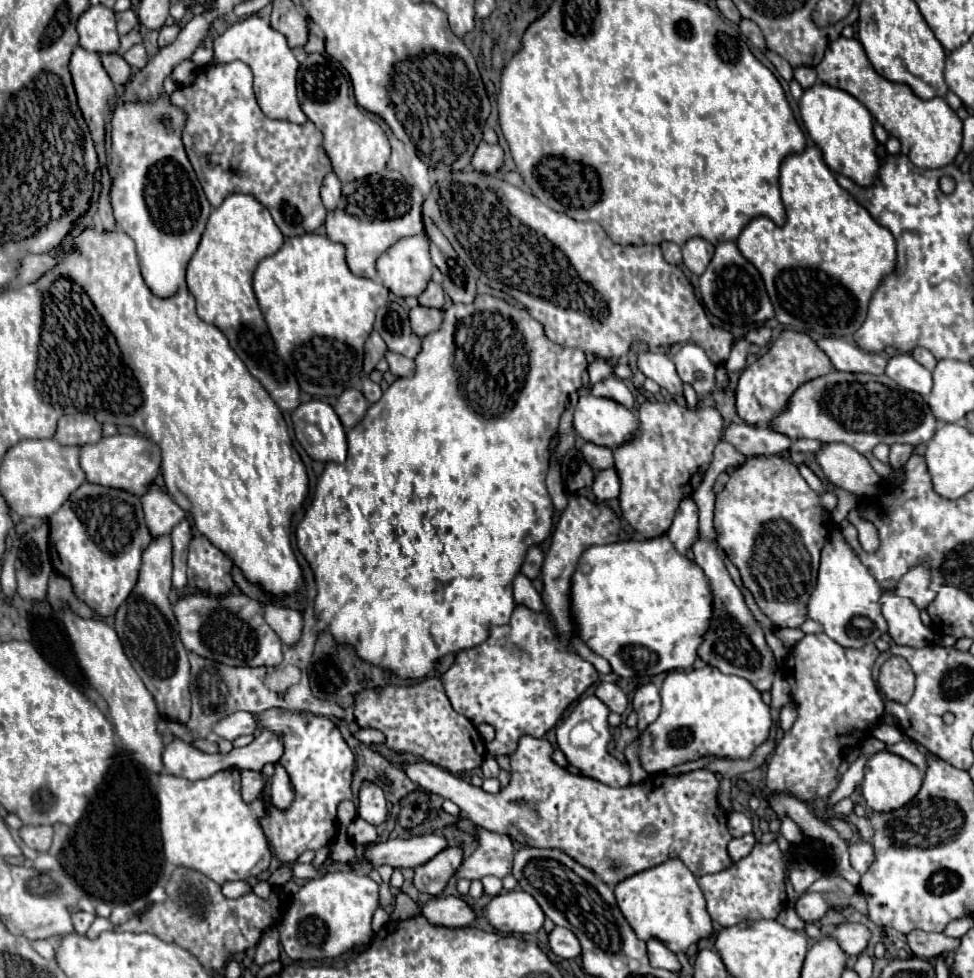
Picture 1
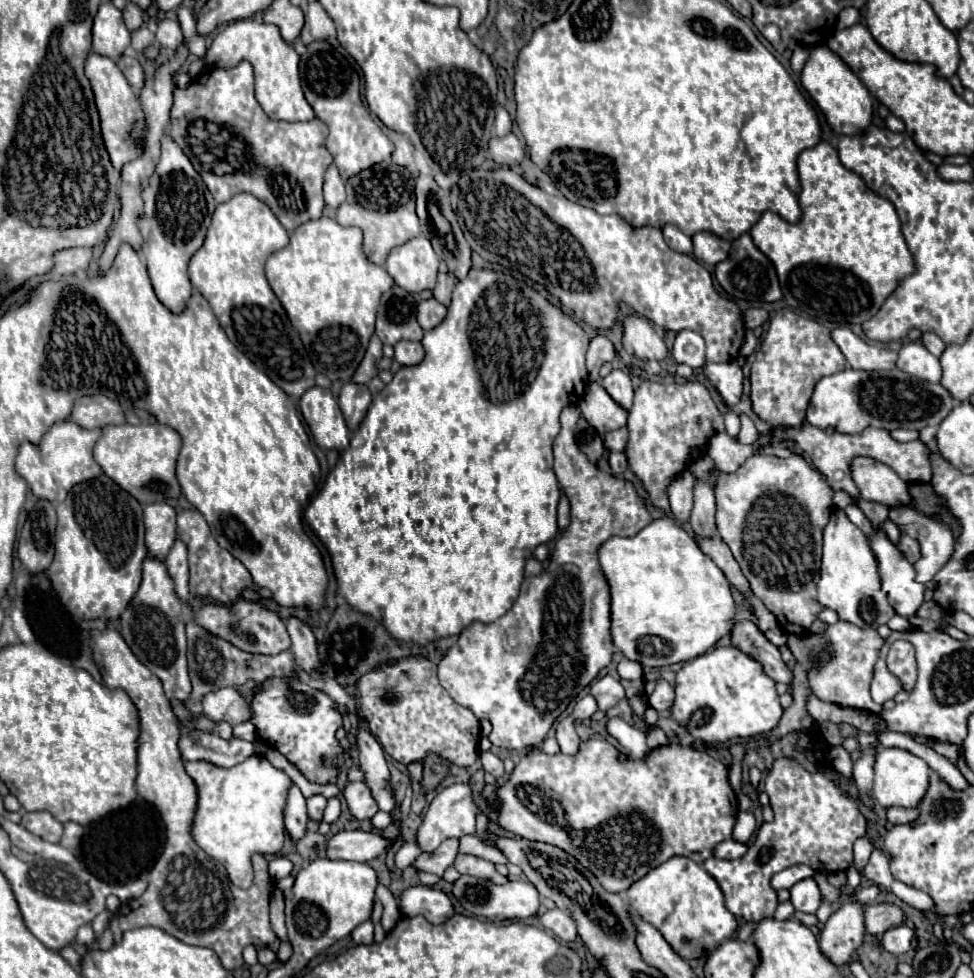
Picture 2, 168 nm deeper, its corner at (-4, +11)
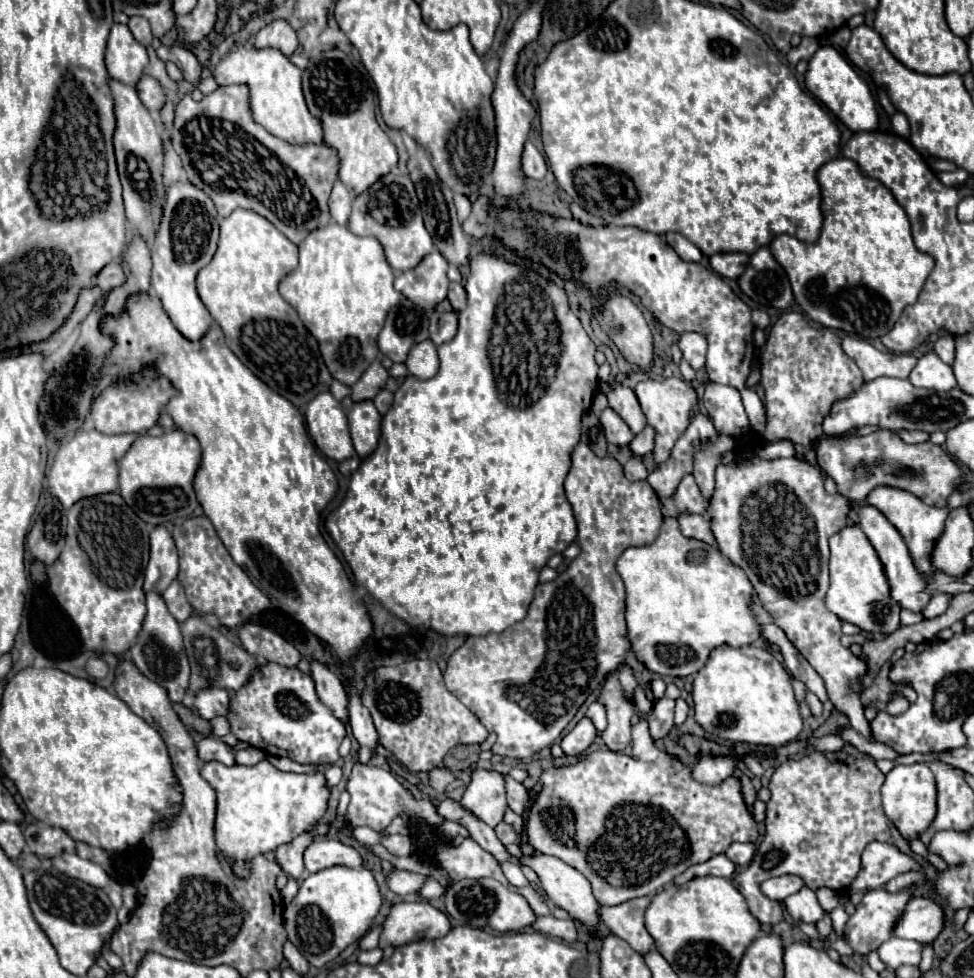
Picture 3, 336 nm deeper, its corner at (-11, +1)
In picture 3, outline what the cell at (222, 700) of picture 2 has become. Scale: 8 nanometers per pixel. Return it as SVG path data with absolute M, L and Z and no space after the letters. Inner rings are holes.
M210 686L206 690L198 690L198 694L194 698L194 710L202 718L212 720L214 716L226 716L228 714L228 702L230 702L230 696L226 690Z

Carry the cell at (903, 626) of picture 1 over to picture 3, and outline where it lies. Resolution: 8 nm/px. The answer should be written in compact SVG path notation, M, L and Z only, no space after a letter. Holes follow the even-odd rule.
M870 504L860 506L860 510L858 510L858 526L868 536L868 540L872 542L872 546L876 548L876 552L878 552L882 564L884 564L884 572L886 572L888 582L890 582L890 588L892 588L892 598L896 602L900 602L900 606L906 608L906 610L922 612L922 608L930 600L930 594L924 592L924 580L918 574L918 570L914 568L914 562L910 558L910 552L908 552L902 536L898 534L898 530L886 520L886 516L878 508L874 508Z

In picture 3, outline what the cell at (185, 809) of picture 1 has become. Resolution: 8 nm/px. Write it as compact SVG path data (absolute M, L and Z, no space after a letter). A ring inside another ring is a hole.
M262 760L254 766L224 766L220 762L206 762L202 766L202 778L210 782L210 786L218 794L218 810L216 810L216 842L224 856L234 860L234 872L236 876L248 874L248 860L276 850L282 844L288 844L294 840L294 836L300 836L304 832L310 832L320 818L328 810L328 798L330 788L326 786L324 772L314 774L292 774L292 772L280 772L270 762Z

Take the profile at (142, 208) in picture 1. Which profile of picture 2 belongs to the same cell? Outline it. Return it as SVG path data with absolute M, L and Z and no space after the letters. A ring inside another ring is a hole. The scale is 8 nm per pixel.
M169 130L161 138L161 158L149 176L147 186L141 190L143 216L139 218L139 230L143 236L141 254L145 256L147 270L155 294L171 310L181 312L191 296L191 280L187 276L189 258L201 248L205 232L211 222L211 214L217 206L211 192L203 184L199 172L187 160L185 152L171 140Z

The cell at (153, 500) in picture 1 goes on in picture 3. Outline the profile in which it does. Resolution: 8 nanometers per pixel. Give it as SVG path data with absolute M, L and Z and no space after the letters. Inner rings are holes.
M156 526L150 534L150 562L144 578L144 592L162 594L178 574L178 554L170 532Z

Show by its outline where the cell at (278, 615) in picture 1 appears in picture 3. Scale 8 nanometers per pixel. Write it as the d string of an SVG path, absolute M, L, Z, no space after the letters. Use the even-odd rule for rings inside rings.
M310 662L310 674L314 678L314 684L316 684L316 692L320 696L320 700L330 706L330 710L334 710L334 716L348 724L348 696L346 696L346 690L340 682L340 678L330 672L324 664L320 662Z

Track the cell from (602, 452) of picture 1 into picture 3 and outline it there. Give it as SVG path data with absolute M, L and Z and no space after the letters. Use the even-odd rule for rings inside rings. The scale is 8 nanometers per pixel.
M646 426L640 434L634 436L634 440L630 442L630 450L634 454L638 454L638 456L644 456L644 454L652 452L654 450L654 436L656 436L654 428L652 426Z

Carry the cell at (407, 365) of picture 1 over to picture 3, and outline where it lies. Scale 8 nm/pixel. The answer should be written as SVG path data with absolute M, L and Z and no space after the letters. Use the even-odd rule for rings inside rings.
M430 340L414 346L414 350L410 350L410 354L406 358L406 366L408 366L408 372L416 378L422 378L422 380L432 378L440 366L436 346Z

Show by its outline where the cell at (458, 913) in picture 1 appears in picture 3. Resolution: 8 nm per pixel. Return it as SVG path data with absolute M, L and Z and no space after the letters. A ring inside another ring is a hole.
M400 902L392 906L382 924L380 948L404 946L406 942L436 940L450 932L448 916L428 902Z

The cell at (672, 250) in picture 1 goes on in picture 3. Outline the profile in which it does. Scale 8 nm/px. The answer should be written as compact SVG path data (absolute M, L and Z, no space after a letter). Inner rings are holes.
M670 232L670 234L666 234L666 242L678 252L678 256L682 260L686 260L686 262L700 262L702 260L702 252L690 240L686 240L682 234Z

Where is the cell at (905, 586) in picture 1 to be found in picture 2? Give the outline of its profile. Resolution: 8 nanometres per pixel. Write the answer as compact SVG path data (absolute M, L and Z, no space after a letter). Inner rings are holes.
M893 508L889 518L903 528L907 534L919 540L921 544L921 558L913 564L915 566L915 580L927 588L933 588L933 578L941 570L941 566L953 554L953 532L943 522L933 520L925 514L919 514L913 508Z

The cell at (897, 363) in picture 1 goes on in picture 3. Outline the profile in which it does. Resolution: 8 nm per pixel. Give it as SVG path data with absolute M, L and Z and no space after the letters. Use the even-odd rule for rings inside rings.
M928 352L918 360L916 368L910 374L910 382L914 386L922 386L930 390L952 390L956 386L952 368L944 364L934 352Z

